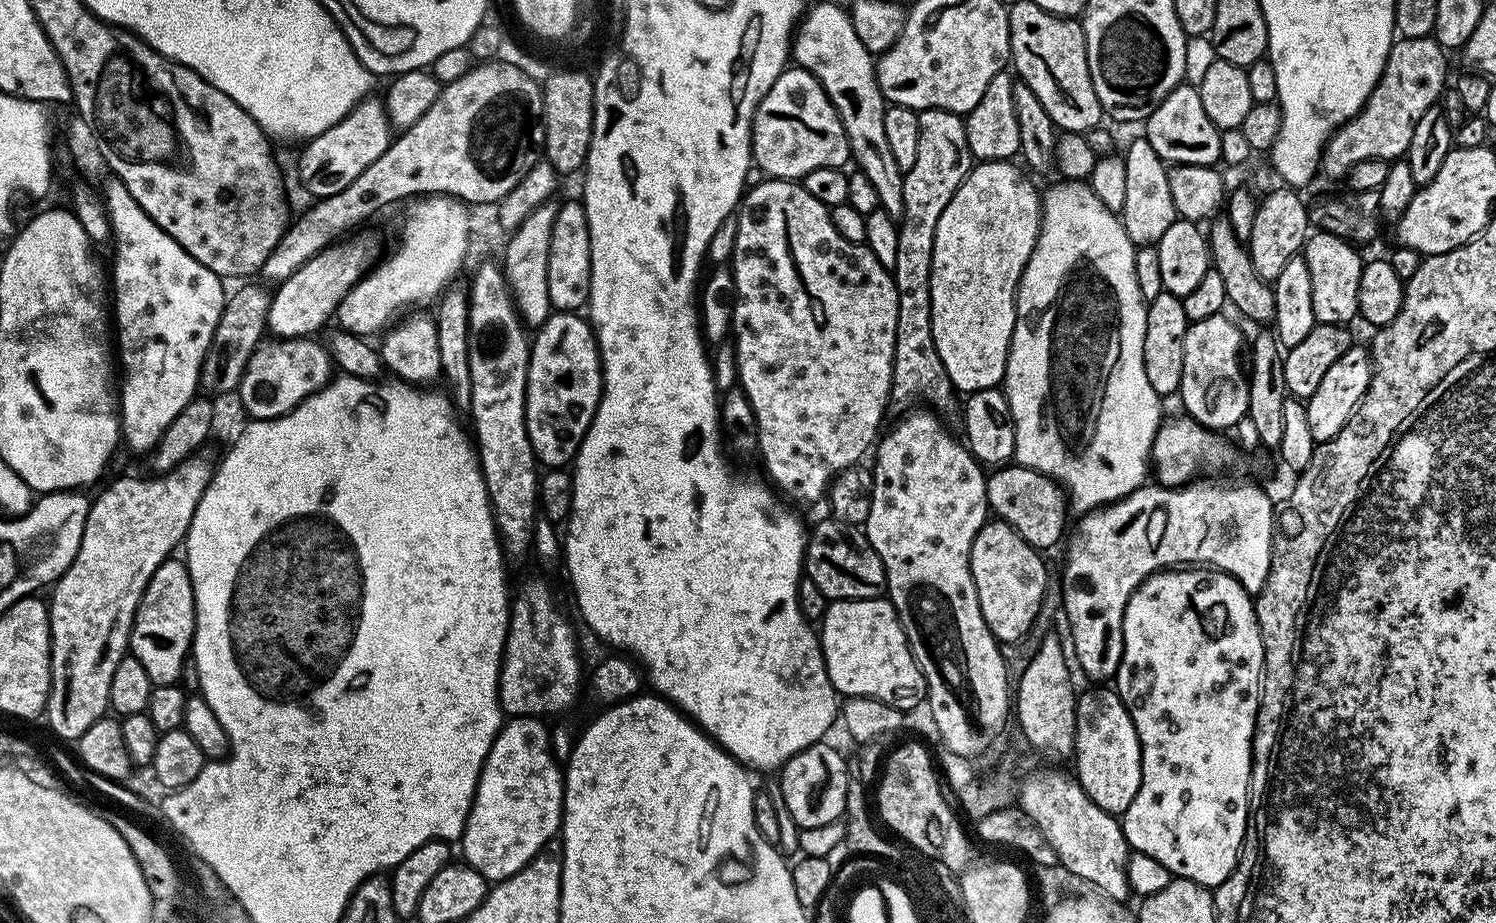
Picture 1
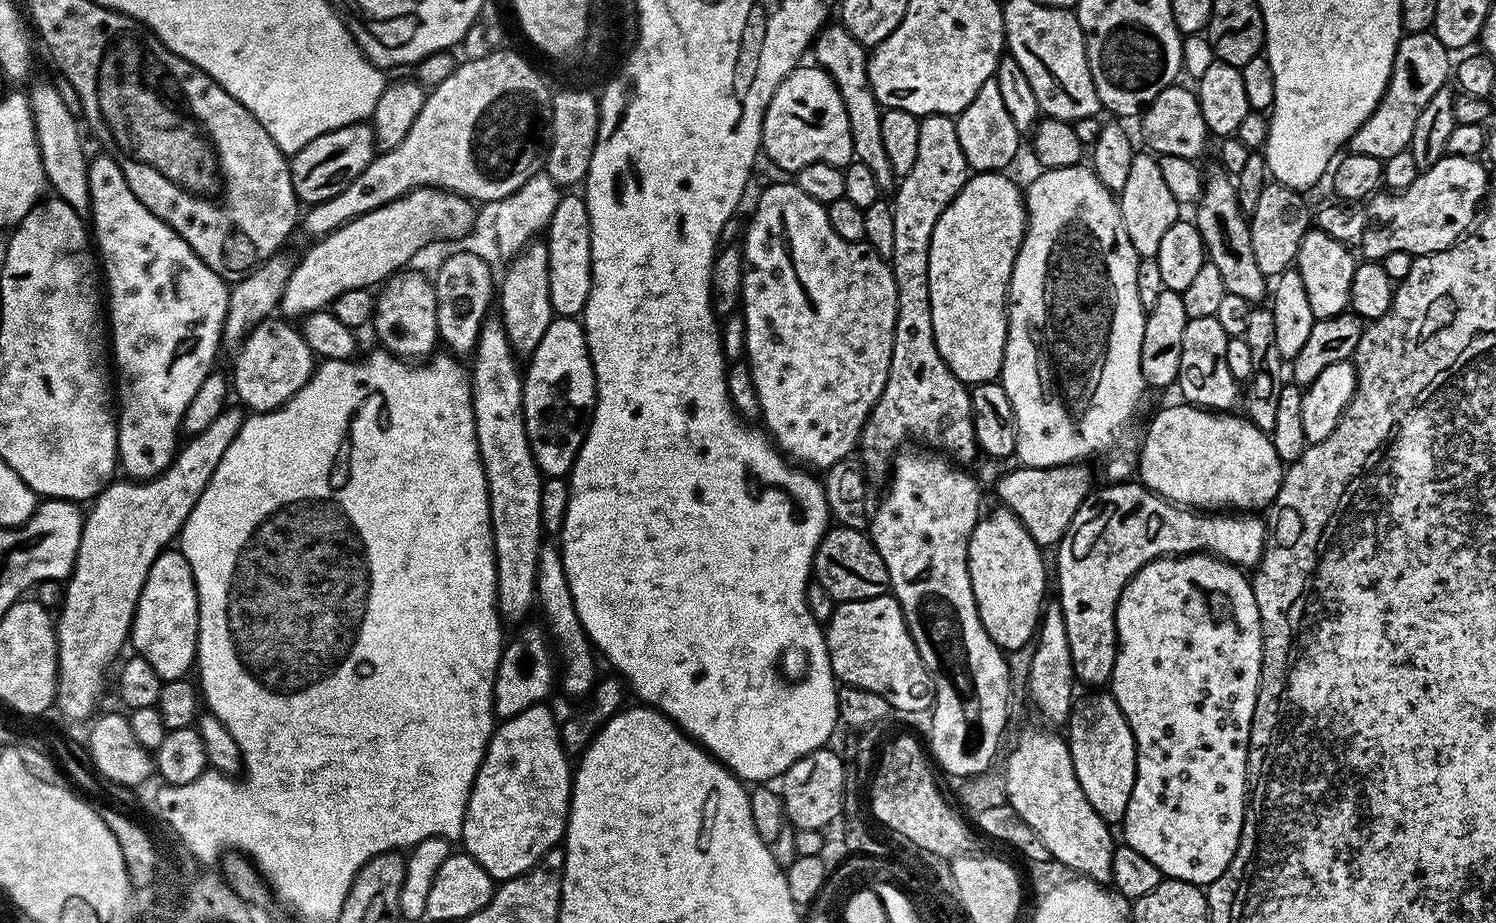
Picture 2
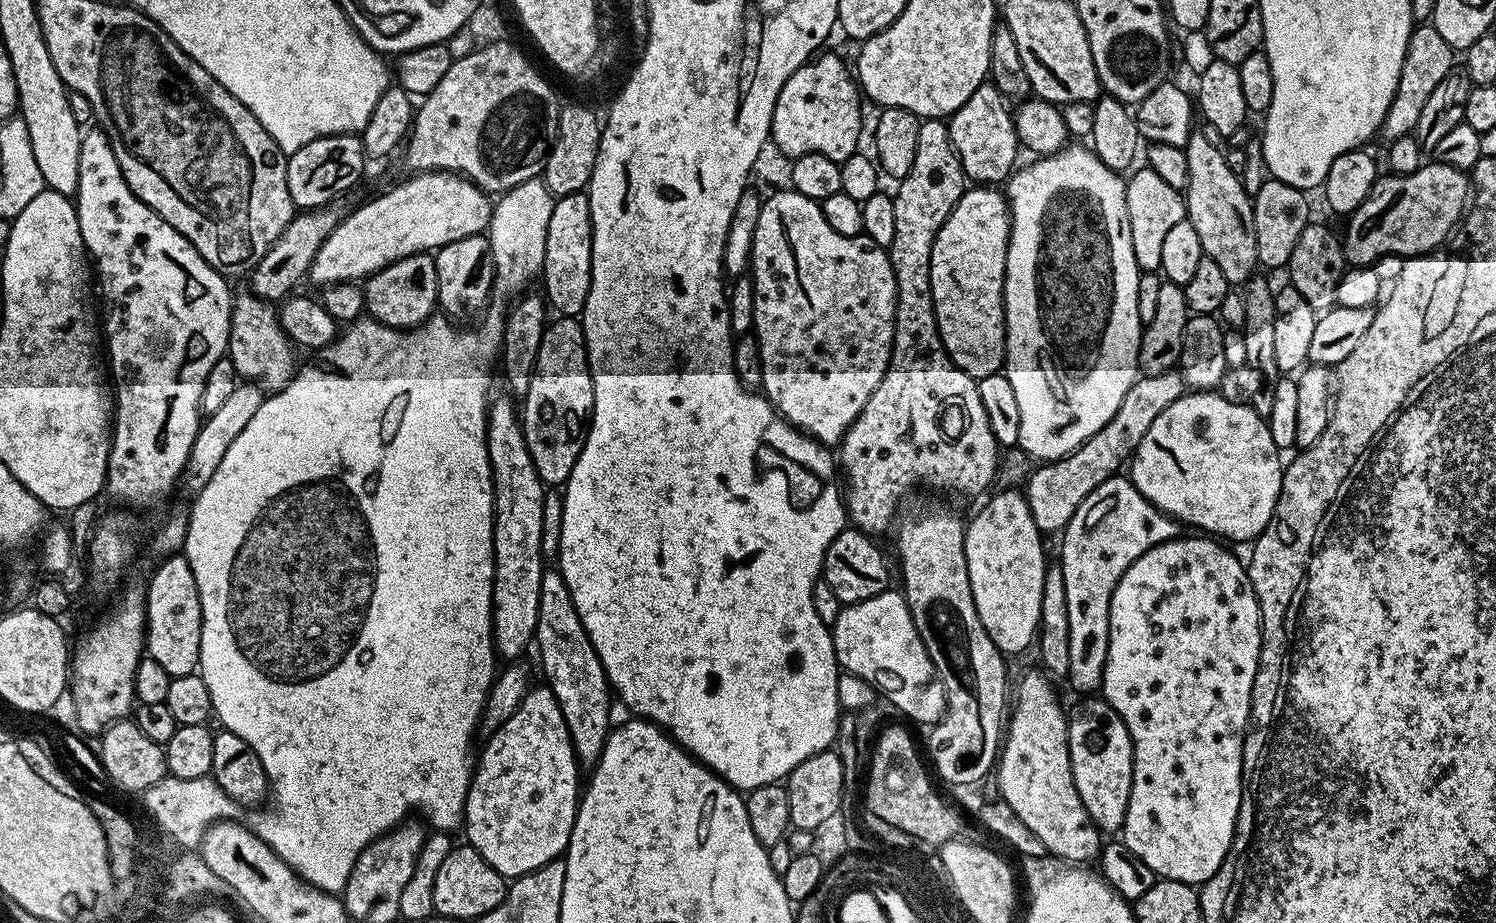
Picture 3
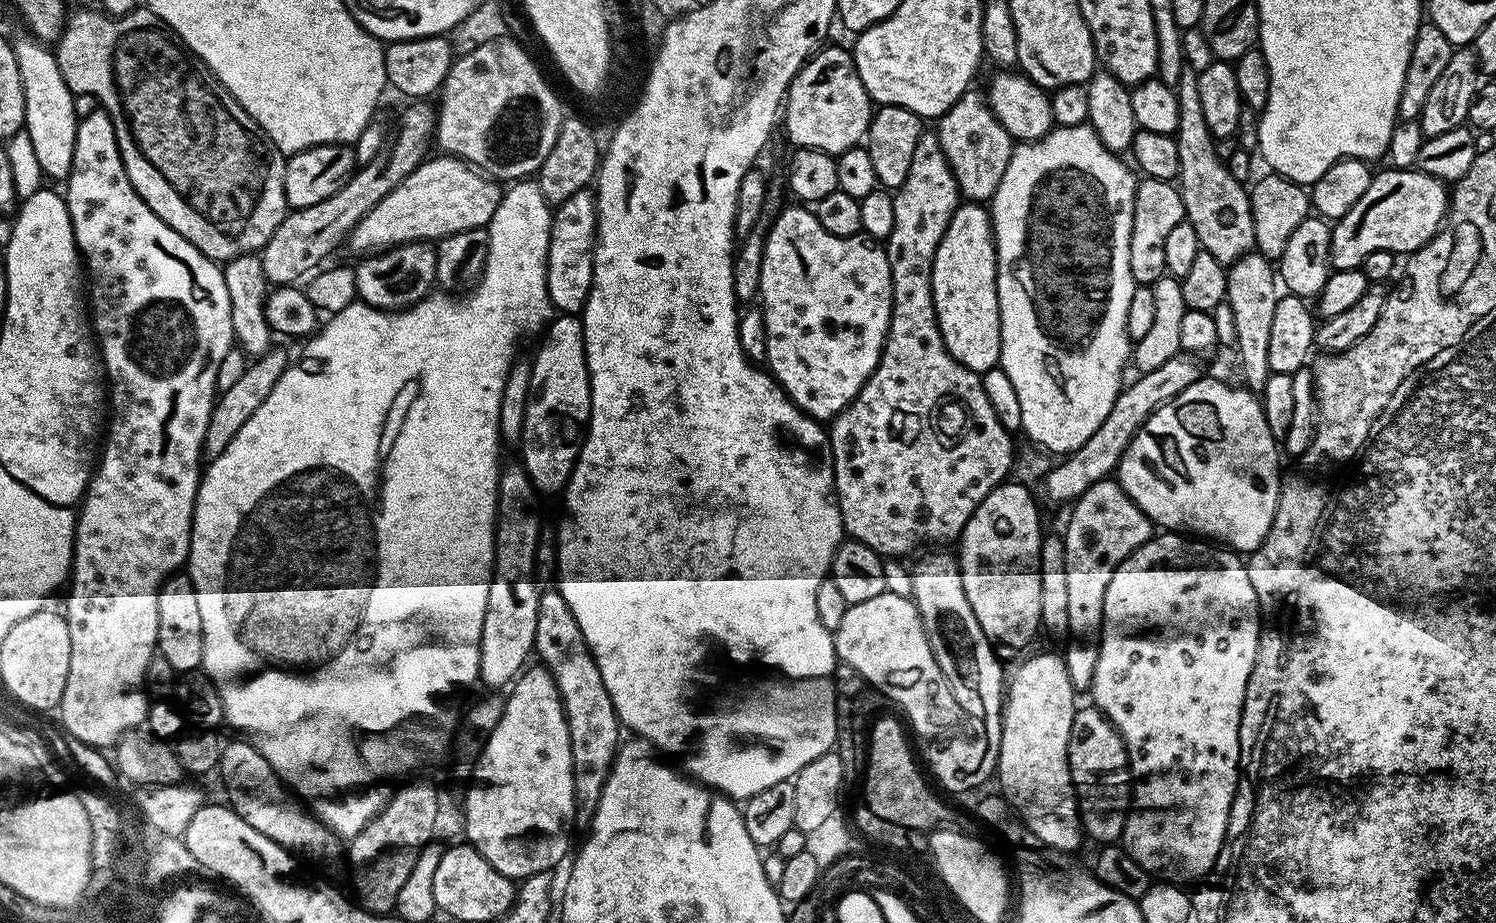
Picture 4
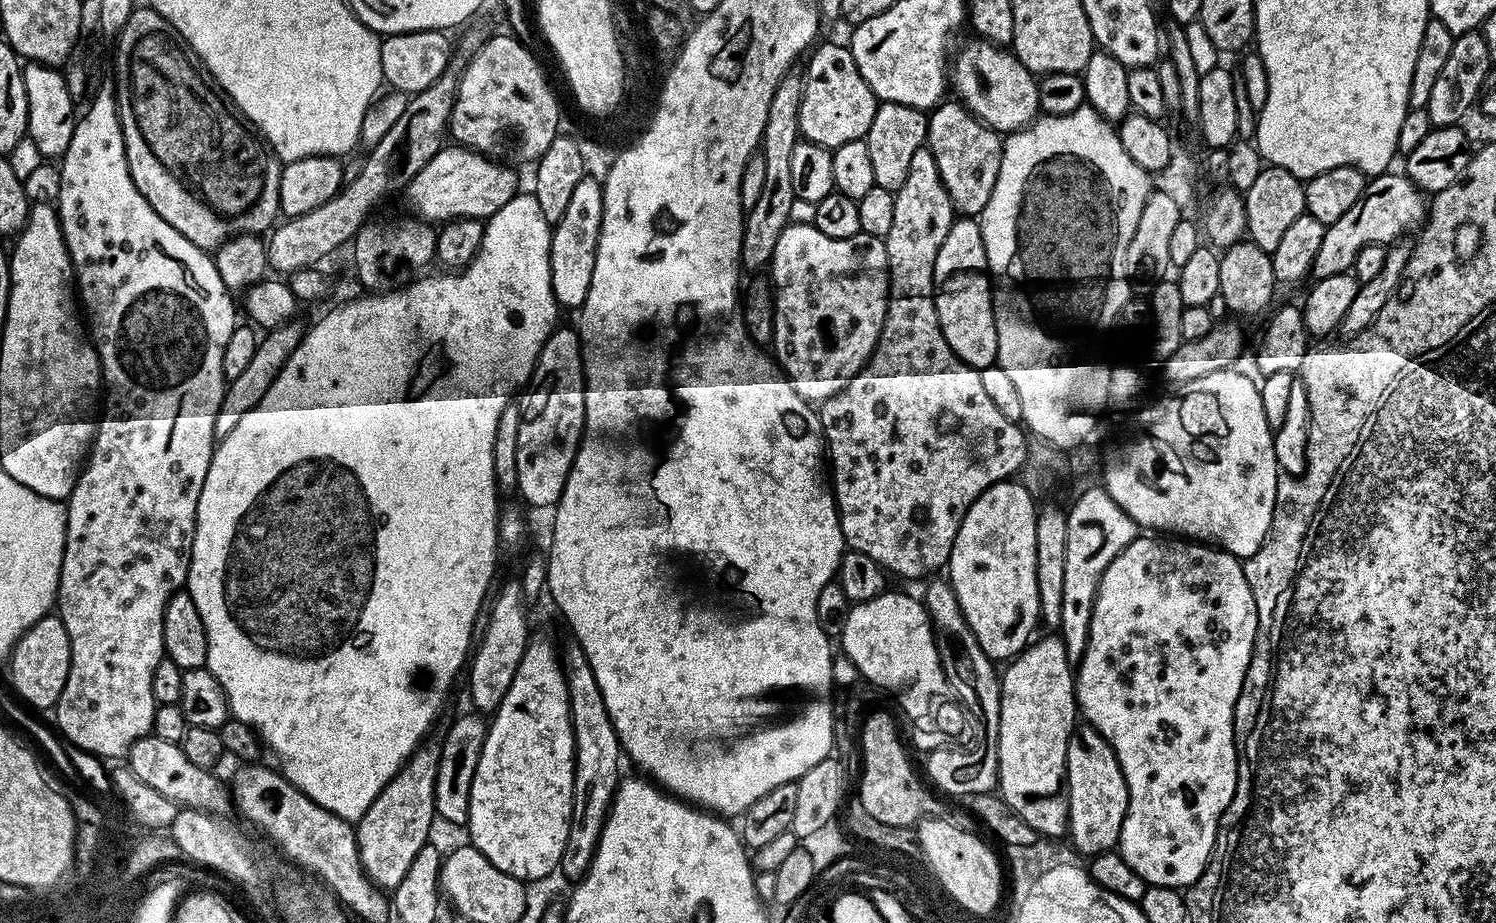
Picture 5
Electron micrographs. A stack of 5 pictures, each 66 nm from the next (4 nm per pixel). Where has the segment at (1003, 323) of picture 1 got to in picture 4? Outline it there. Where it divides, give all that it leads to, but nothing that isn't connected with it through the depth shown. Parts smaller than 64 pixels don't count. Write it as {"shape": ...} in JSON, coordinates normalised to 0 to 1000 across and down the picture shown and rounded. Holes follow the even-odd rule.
{"shape":[[[644,219],[635,236],[635,245],[632,245],[632,254],[624,275],[623,322],[631,374],[636,387],[649,403],[657,405],[666,398],[668,393],[668,333],[666,313],[666,259],[663,257],[663,235],[660,224]]]}

